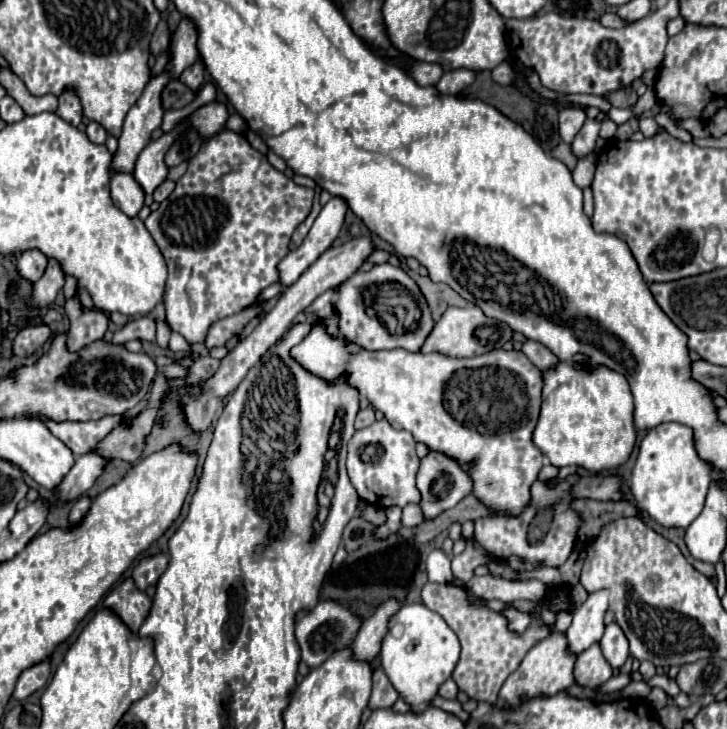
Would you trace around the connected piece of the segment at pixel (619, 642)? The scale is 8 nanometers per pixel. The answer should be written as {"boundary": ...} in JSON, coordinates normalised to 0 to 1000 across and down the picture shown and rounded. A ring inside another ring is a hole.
{"boundary":[[[842,853],[842,856],[834,859],[834,867],[831,867],[828,878],[825,878],[825,886],[828,886],[828,894],[831,894],[834,905],[836,905],[836,908],[842,911],[842,916],[847,916],[847,919],[850,919],[850,916],[861,908],[861,903],[867,900],[867,897],[864,897],[864,878],[861,878],[856,861],[853,861],[847,853]]]}

